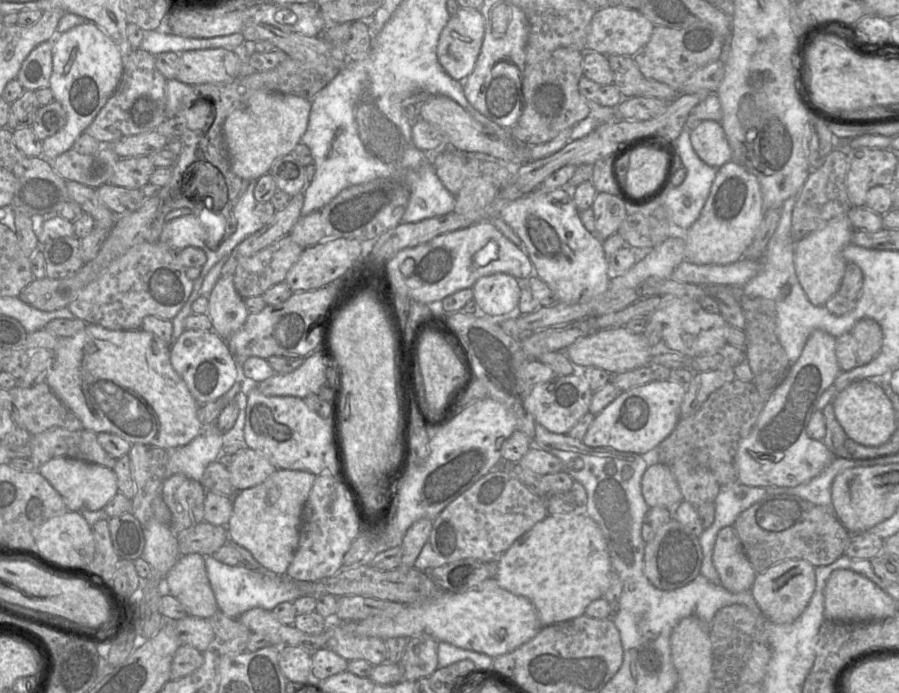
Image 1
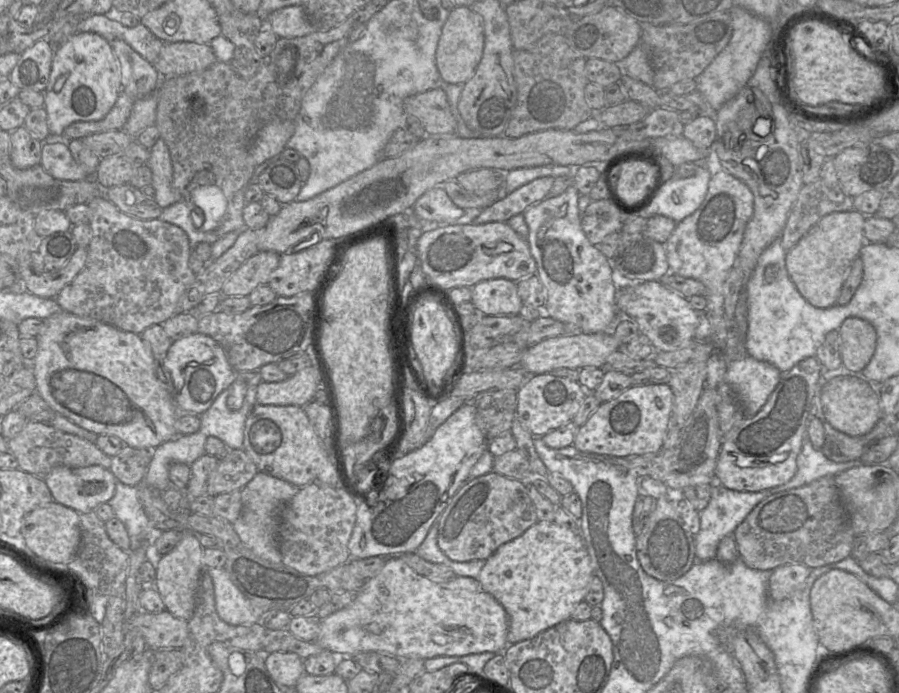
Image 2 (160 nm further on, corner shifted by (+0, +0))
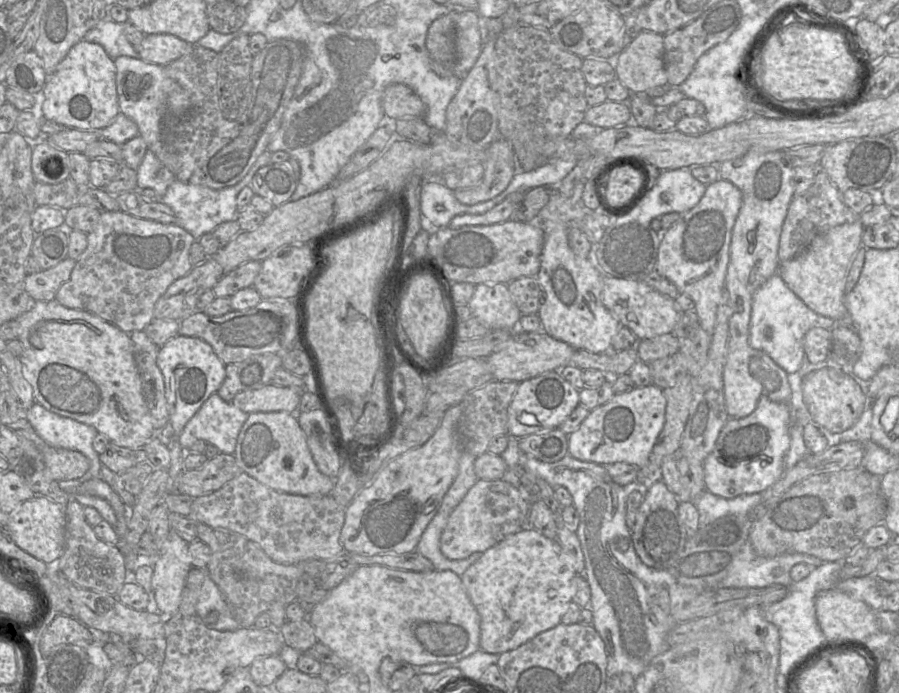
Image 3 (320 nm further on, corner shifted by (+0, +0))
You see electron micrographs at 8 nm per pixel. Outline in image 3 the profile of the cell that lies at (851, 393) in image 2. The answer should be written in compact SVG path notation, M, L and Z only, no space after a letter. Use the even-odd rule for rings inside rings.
M829 357L819 363L804 361L800 368L787 375L791 388L790 406L793 419L806 425L821 426L830 434L838 434L851 428L860 418L865 408L867 395L849 375L838 369L841 364Z

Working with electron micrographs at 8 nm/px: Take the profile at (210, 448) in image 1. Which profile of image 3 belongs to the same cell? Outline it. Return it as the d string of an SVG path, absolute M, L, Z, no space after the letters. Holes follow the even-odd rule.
M217 392L213 393L187 422L179 435L179 443L186 450L195 440L202 439L216 446L222 454L233 454L238 435L248 416L248 413L240 410L231 402L225 402Z

